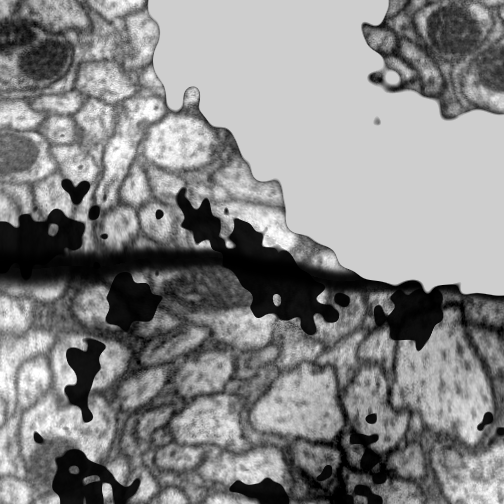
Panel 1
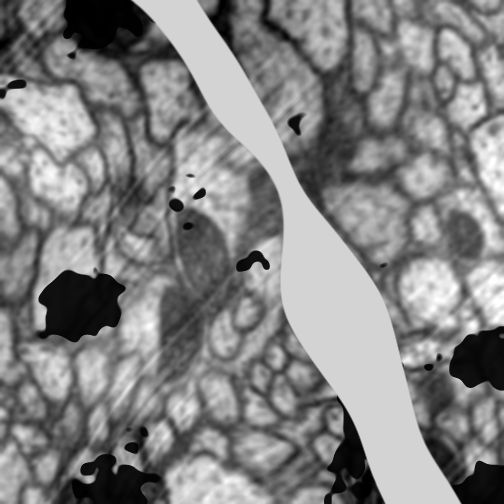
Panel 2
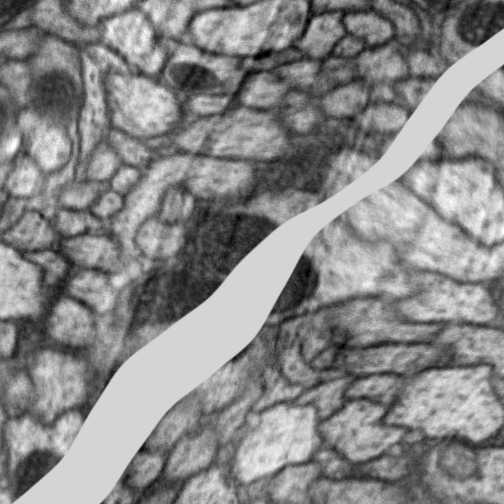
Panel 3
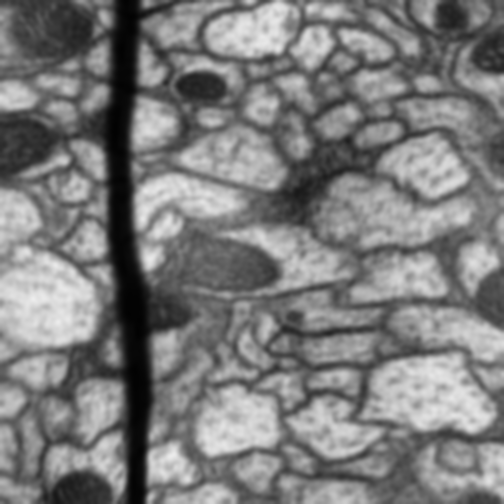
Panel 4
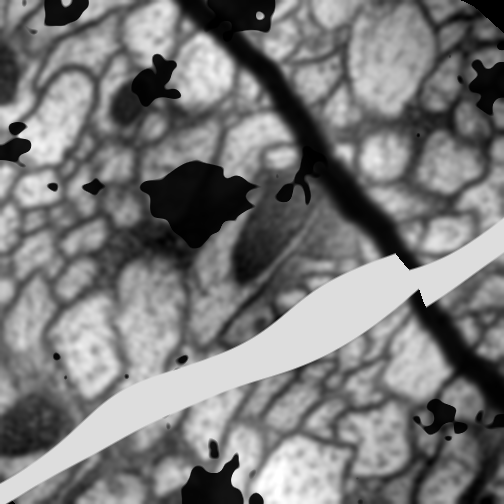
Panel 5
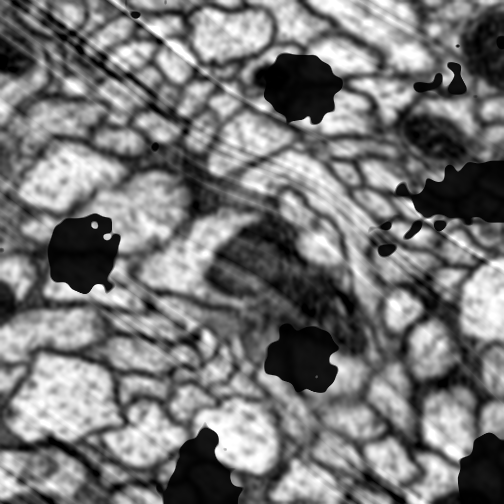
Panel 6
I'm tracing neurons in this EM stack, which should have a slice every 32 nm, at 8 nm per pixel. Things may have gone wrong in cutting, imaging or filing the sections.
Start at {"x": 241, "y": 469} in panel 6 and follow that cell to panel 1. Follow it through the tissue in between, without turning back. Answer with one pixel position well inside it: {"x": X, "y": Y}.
{"x": 308, "y": 403}

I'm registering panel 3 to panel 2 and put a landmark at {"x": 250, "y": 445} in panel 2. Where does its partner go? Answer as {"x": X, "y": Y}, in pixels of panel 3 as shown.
{"x": 41, "y": 238}

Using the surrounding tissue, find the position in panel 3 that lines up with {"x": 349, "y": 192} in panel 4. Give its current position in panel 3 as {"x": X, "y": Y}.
{"x": 352, "y": 169}

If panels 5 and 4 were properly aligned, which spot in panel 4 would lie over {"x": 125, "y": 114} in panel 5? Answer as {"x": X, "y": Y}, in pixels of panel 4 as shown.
{"x": 212, "y": 89}

